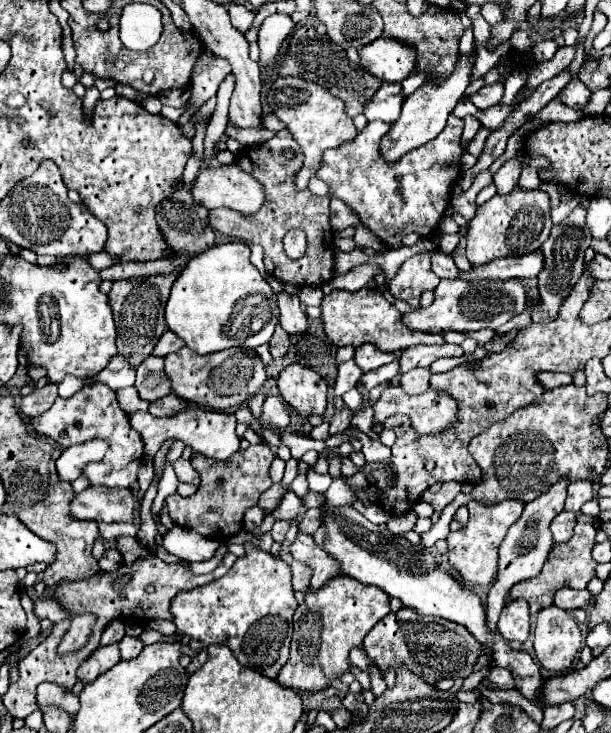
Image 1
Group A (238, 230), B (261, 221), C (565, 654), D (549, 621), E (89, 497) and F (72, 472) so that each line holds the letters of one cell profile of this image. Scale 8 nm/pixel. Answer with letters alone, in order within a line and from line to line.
A B
C D
E
F

